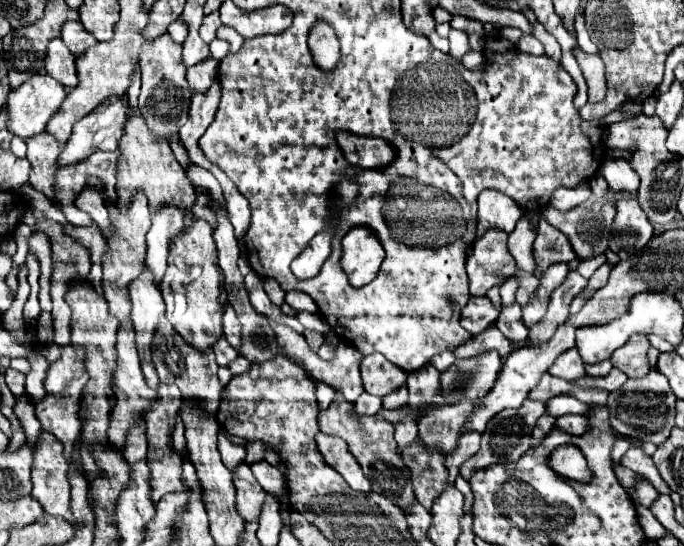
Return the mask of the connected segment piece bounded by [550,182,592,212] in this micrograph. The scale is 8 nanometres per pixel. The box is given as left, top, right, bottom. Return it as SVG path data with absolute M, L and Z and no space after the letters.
M586 182L586 186L578 186L578 190L556 190L554 198L550 198L550 204L558 210L558 212L568 212L574 210L576 206L580 206L582 202L586 202L590 198L590 186Z

